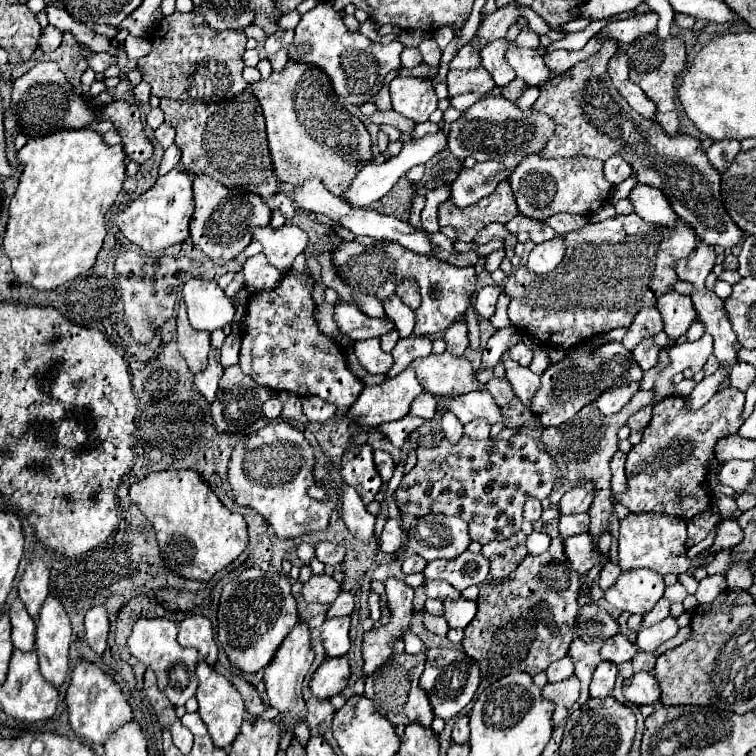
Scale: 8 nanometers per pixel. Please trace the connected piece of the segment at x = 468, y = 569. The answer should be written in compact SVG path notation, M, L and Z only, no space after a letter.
M464 552L454 560L432 560L424 568L426 580L444 580L458 588L460 592L472 584L482 584L488 580L488 560L480 554Z

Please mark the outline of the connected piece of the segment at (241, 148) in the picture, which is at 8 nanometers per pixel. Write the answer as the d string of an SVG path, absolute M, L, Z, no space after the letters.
M244 90L240 96L216 104L190 104L184 100L172 100L162 98L160 110L164 112L164 120L170 122L170 126L176 128L176 146L182 150L182 166L186 172L192 172L196 176L212 176L216 182L220 182L224 188L242 188L246 192L258 194L260 198L270 198L280 192L280 180L276 180L276 172L272 168L272 156L268 150L266 140L266 128L264 128L264 116L260 110L258 100L252 96L252 90Z

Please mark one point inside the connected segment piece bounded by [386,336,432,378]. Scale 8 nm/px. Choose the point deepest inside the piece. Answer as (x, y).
(406, 349)

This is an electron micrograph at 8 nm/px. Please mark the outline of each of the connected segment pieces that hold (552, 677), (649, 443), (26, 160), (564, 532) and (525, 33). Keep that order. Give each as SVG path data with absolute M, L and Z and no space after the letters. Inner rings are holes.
M564 656L556 662L552 662L546 670L548 674L548 682L560 682L560 680L566 680L574 674L574 664L572 664L572 658L570 656Z
M732 386L716 392L716 396L696 412L686 412L684 398L680 396L668 396L654 404L654 416L644 430L642 442L628 452L628 488L622 494L614 494L616 502L624 504L634 514L662 512L684 520L706 510L710 506L710 496L702 488L708 474L706 460L714 456L714 444L718 438L738 432L742 426L742 408L744 392Z
M92 128L60 130L52 136L32 138L18 152L22 174L18 190L8 208L10 218L4 234L4 250L20 284L28 284L38 290L54 290L94 266L96 254L100 252L106 236L104 216L116 202L116 196L122 190L126 178L124 158L126 154L122 152L122 146L106 146L100 134Z
M574 514L574 516L560 516L558 530L562 538L568 538L572 534L588 532L588 514Z
M522 30L517 36L515 45L520 48L532 48L533 41L538 40L538 34L532 32L532 30Z

